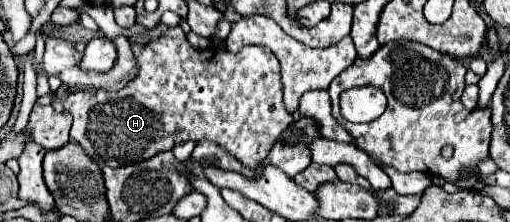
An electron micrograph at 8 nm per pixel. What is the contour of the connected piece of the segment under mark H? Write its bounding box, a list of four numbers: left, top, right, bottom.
[63,26,293,168]

